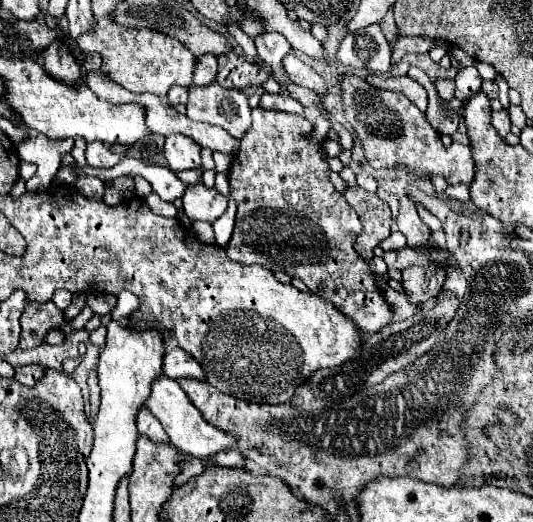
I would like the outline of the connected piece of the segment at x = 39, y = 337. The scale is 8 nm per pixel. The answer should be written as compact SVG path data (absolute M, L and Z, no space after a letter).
M30 302L20 318L20 350L30 350L32 344L44 344L50 330L60 330L72 318L66 318L64 312L54 302Z

